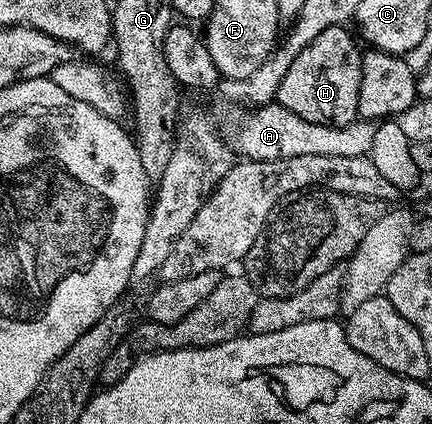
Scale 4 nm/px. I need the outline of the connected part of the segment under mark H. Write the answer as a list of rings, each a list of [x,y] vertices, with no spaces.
[[[340,25],[328,27],[300,51],[282,78],[276,96],[277,104],[308,123],[347,125],[356,120],[362,82],[362,53],[356,37],[354,42],[348,30]]]

